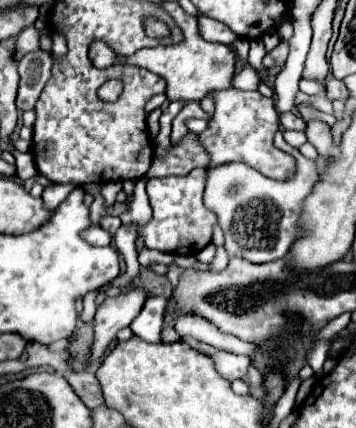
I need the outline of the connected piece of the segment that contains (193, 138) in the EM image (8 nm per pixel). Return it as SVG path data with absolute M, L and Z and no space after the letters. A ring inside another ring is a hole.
M189 133L179 145L173 145L165 159L155 157L147 177L167 177L167 175L187 175L195 167L207 167L209 155L199 145L197 135Z

